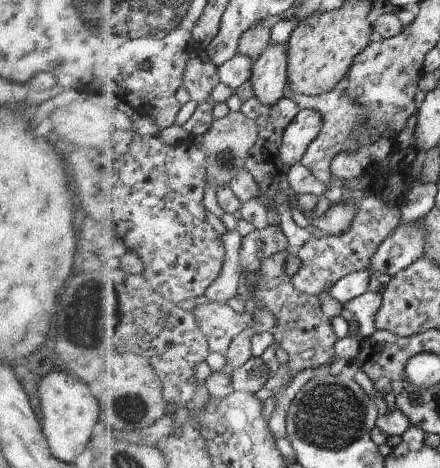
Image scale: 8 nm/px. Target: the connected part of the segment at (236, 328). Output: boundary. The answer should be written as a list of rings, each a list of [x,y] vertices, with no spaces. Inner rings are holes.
[[[209,302],[195,306],[193,311],[199,319],[200,330],[208,339],[211,352],[229,354],[233,341],[244,333],[254,321],[254,313],[239,313],[225,303]]]

